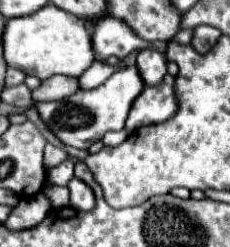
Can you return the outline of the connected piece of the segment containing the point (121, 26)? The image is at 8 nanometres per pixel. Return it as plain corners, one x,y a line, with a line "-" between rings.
103,18
95,22
93,28
93,48
97,60
117,56
119,60
125,60
131,52
141,48
155,48
159,52
166,52
167,43
161,41
146,42
141,40
133,30
127,26
127,22
119,18

